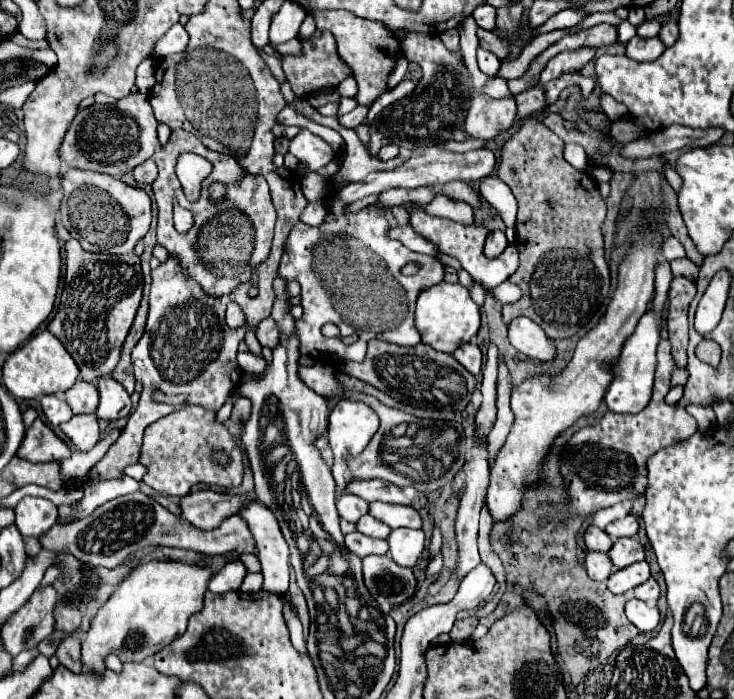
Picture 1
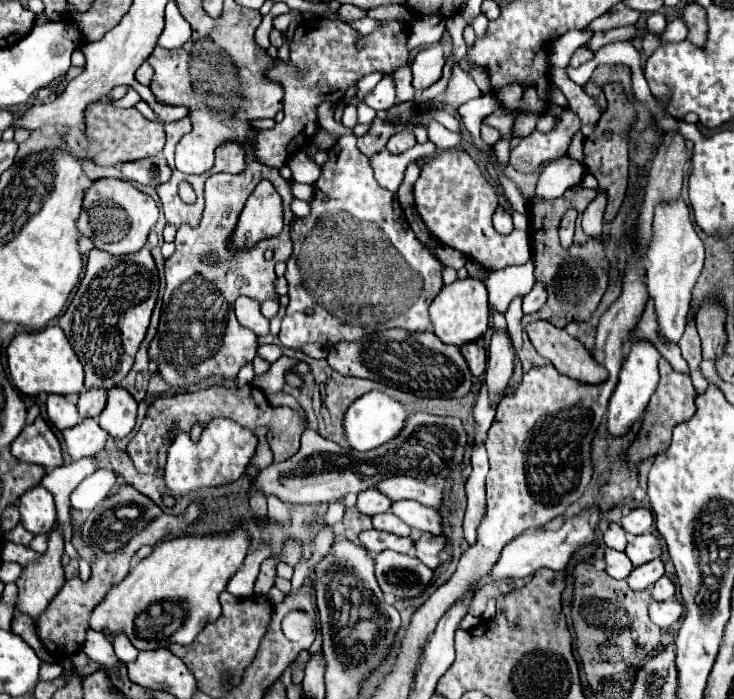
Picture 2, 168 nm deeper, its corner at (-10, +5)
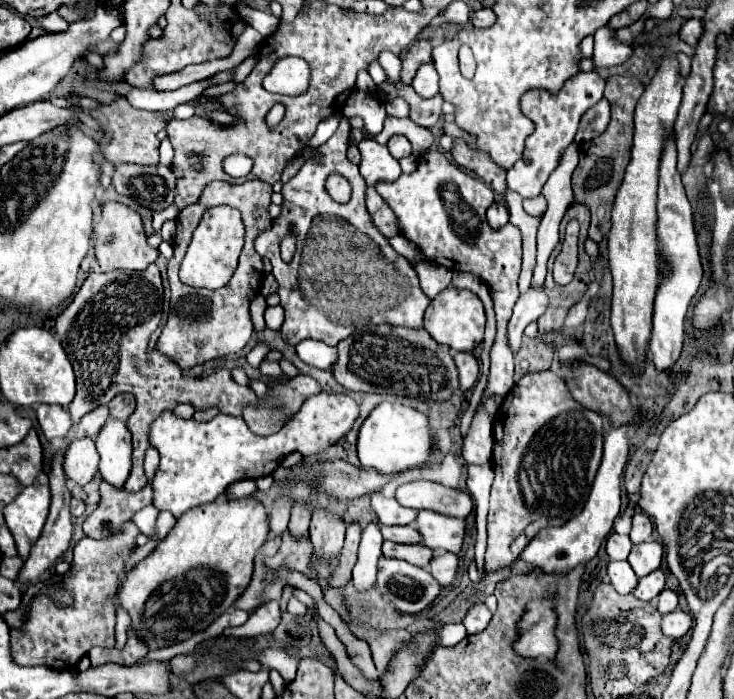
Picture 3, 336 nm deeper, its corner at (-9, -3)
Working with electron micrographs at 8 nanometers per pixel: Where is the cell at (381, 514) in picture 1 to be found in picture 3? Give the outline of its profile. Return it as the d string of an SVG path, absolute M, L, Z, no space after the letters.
M419 511L415 525L423 535L423 545L431 547L433 551L461 551L465 537L465 519L445 517L433 511Z

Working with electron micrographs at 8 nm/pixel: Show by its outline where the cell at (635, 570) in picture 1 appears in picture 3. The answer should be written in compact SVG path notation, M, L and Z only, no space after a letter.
M657 569L657 571L649 573L647 577L641 577L641 579L639 579L639 585L637 585L637 589L633 591L633 595L635 595L637 599L651 601L651 599L655 599L655 597L661 593L663 587L665 587L665 575L663 575L661 569Z

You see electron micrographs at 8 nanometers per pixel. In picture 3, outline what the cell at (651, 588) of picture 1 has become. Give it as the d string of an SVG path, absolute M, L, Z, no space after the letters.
M663 589L659 593L659 597L657 597L657 609L659 609L659 613L667 615L667 613L675 611L677 609L677 601L679 599L677 599L677 595L671 589Z

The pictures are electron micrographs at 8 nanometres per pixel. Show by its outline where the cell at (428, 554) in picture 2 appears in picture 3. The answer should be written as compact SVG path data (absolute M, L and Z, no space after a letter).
M437 553L427 569L443 587L447 587L453 583L457 567L459 567L459 559L455 553Z

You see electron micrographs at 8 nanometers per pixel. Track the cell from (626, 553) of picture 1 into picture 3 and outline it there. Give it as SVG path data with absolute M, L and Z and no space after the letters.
M645 541L645 543L633 545L631 555L629 555L629 563L639 577L645 577L645 575L659 569L661 555L663 555L663 547L657 541Z

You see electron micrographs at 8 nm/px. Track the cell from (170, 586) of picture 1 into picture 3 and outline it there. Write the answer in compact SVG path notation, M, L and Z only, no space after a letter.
M221 493L213 503L183 513L153 553L127 573L115 595L129 611L139 639L149 647L167 647L207 629L247 589L255 553L267 535L267 509L253 495L229 499Z

